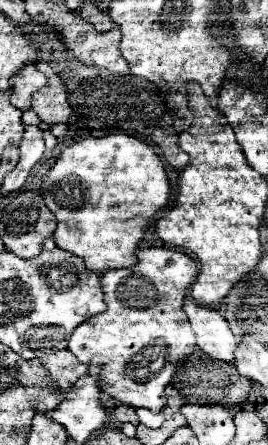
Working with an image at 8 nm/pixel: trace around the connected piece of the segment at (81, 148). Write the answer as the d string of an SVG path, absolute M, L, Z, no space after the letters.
M111 133L101 139L87 137L65 147L43 177L41 195L57 219L53 235L55 245L81 257L89 271L103 273L105 269L133 267L133 263L137 263L135 247L141 241L149 219L169 205L171 185L159 157L153 153L153 147L133 135Z

